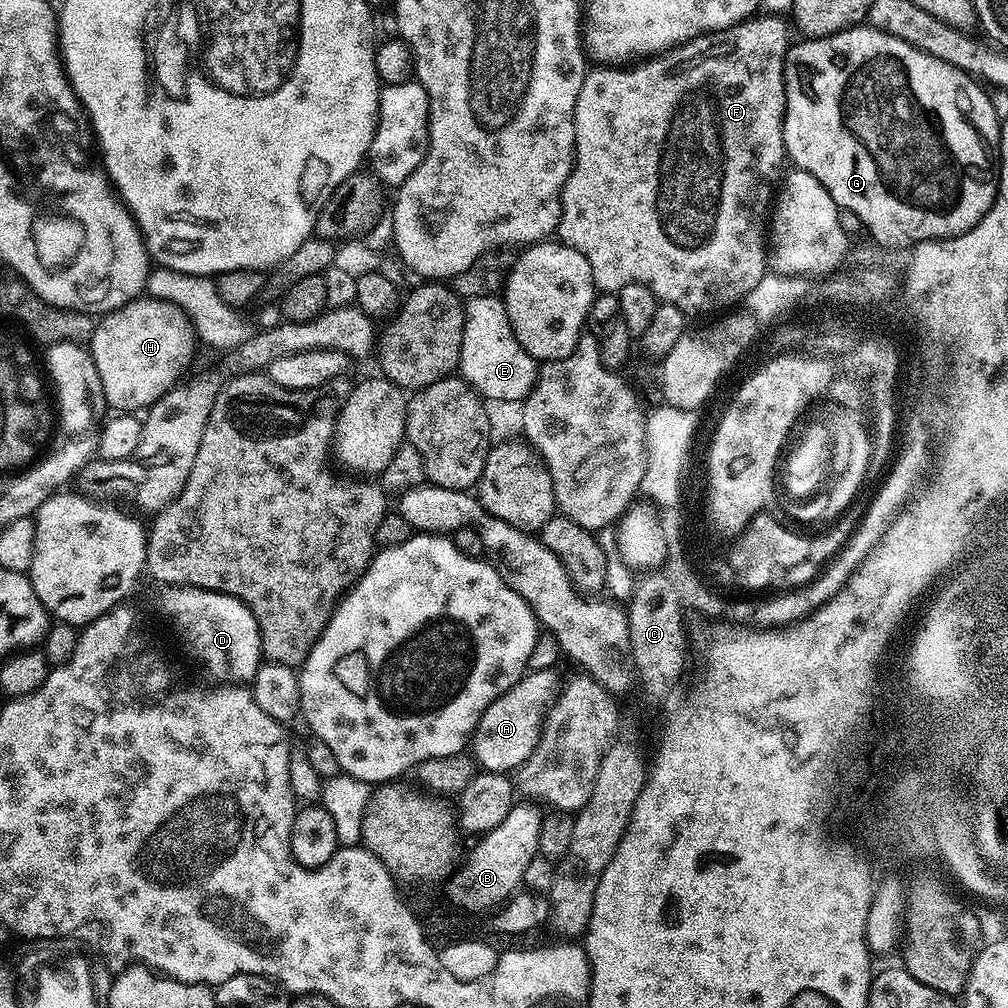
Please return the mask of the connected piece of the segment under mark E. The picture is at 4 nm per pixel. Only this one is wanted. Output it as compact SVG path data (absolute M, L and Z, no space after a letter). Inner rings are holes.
M499 295L483 296L464 305L464 329L460 351L459 375L467 380L485 401L523 401L532 391L538 375L537 361L514 338L506 306Z

